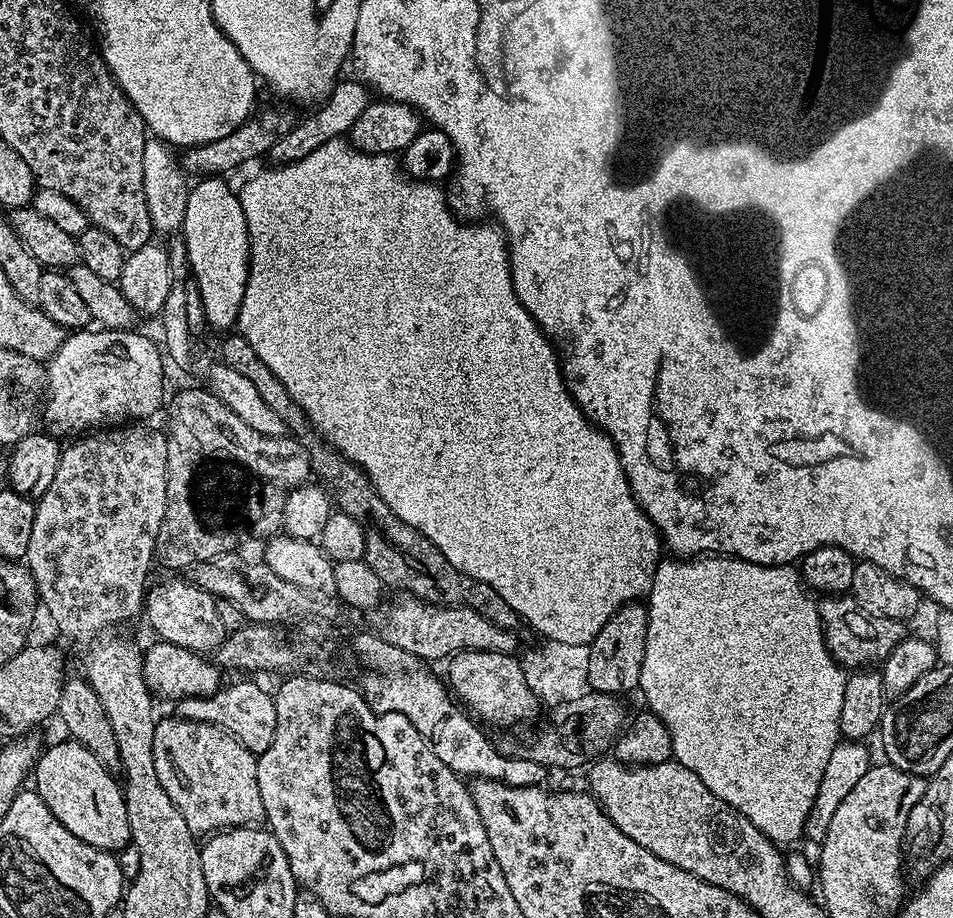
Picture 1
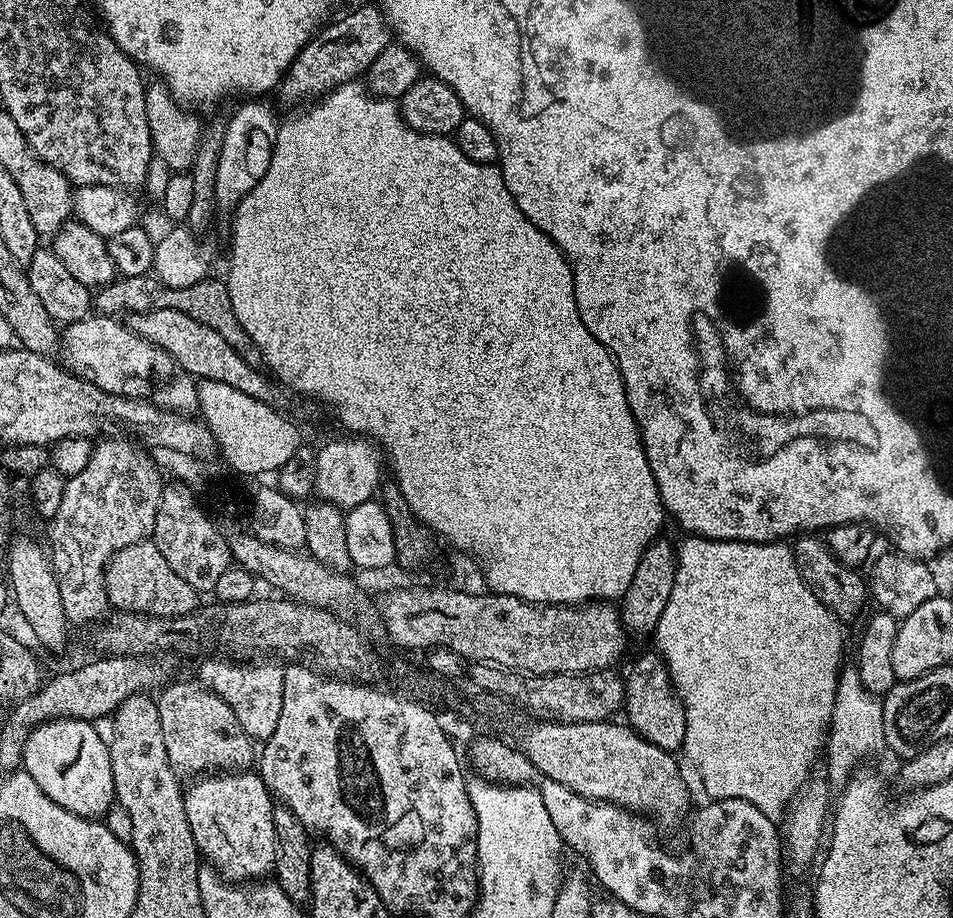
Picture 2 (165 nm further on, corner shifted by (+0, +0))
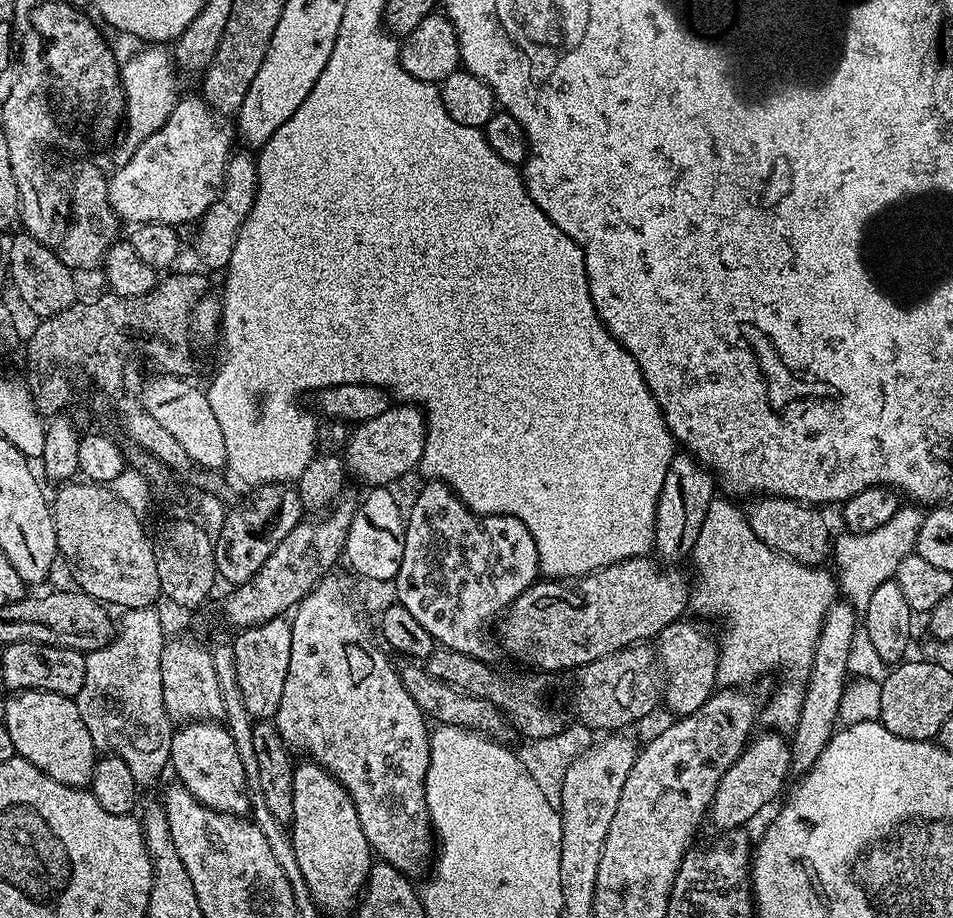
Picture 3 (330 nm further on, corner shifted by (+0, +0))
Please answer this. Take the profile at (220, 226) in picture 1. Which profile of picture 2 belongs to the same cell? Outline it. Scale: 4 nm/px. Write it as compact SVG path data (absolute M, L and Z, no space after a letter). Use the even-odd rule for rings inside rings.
M252 98L244 104L232 117L227 117L224 126L224 137L222 138L222 150L218 154L218 174L216 175L216 203L217 205L235 206L240 203L242 197L250 194L250 190L254 190L254 186L262 178L262 174L266 174L266 170L270 166L270 158L272 157L272 145L276 142L276 129L278 127L278 119L272 113L272 108L268 104L263 104L263 99Z

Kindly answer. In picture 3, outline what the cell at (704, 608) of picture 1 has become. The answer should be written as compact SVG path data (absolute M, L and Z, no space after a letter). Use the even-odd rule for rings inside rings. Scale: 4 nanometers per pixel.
M713 498L710 502L706 510L706 522L702 522L702 530L698 530L698 542L694 542L690 564L696 567L696 580L694 576L690 584L690 608L697 612L697 617L713 616L716 620L724 620L724 637L721 635L718 640L720 657L716 670L717 685L725 688L748 686L751 680L780 668L780 685L769 698L768 705L765 708L763 705L762 720L768 723L765 725L769 729L788 734L798 726L804 688L807 686L823 619L838 600L837 579L827 567L799 564L797 560L766 546L766 542L762 542L762 538L750 530L747 515L741 509L739 512L731 499L723 499Z

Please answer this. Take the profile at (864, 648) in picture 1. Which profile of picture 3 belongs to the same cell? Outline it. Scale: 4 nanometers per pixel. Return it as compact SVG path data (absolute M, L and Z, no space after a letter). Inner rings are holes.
M761 496L753 499L746 515L750 522L750 530L766 542L775 552L781 552L799 564L820 566L829 559L833 551L833 533L828 533L828 524L819 507L803 504L801 500L788 500L785 496Z

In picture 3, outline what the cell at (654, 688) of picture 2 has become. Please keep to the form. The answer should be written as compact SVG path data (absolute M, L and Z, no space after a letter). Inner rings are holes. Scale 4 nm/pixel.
M681 618L670 622L666 630L655 637L654 651L662 673L662 704L679 718L694 713L717 691L716 670L720 650L717 637L711 636L695 619Z

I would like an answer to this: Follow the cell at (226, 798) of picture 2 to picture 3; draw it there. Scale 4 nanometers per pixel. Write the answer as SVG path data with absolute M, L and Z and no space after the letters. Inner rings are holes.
M189 721L172 733L170 750L170 768L176 771L175 779L198 800L200 804L212 808L215 812L247 817L250 812L248 800L249 769L242 766L242 758L238 754L237 744L229 734L225 725L215 721Z

